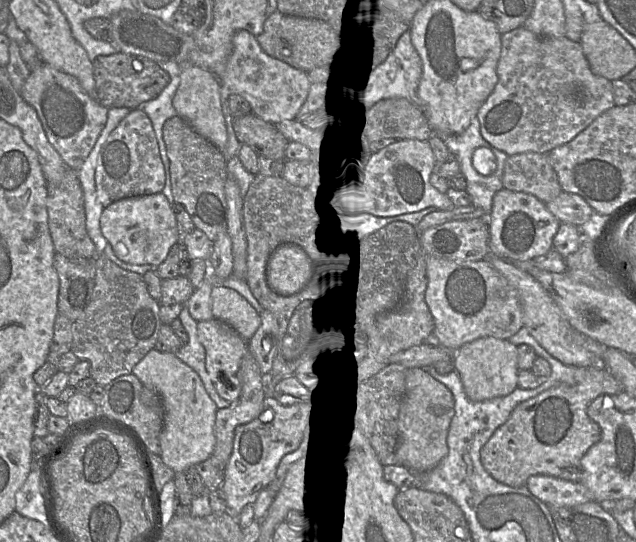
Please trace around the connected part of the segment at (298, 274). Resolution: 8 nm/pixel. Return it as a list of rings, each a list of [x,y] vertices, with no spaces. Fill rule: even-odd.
[[[282,244],[270,256],[267,277],[277,293],[297,295],[307,289],[315,277],[315,258],[305,245]]]

